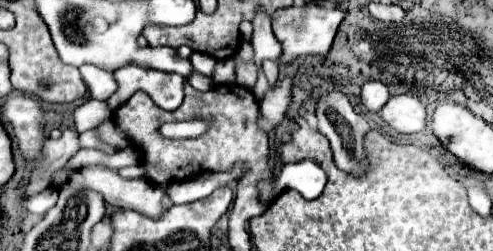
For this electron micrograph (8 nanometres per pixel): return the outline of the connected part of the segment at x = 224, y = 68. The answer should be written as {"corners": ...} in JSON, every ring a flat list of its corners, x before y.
{"corners":[[233,59,217,61,217,65,215,65,215,73,213,73,213,83,215,83,215,85,225,85,225,83,233,83,233,81,235,81]]}

